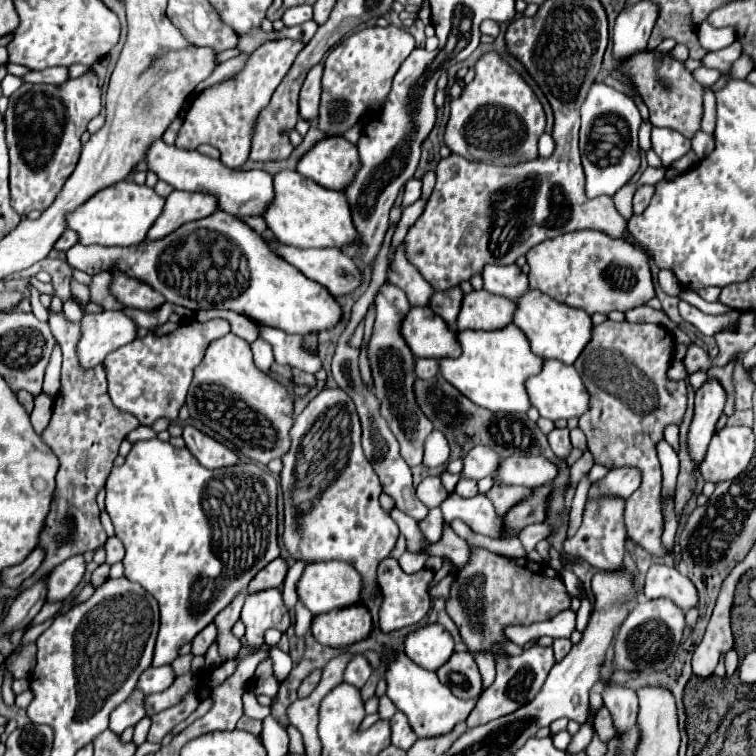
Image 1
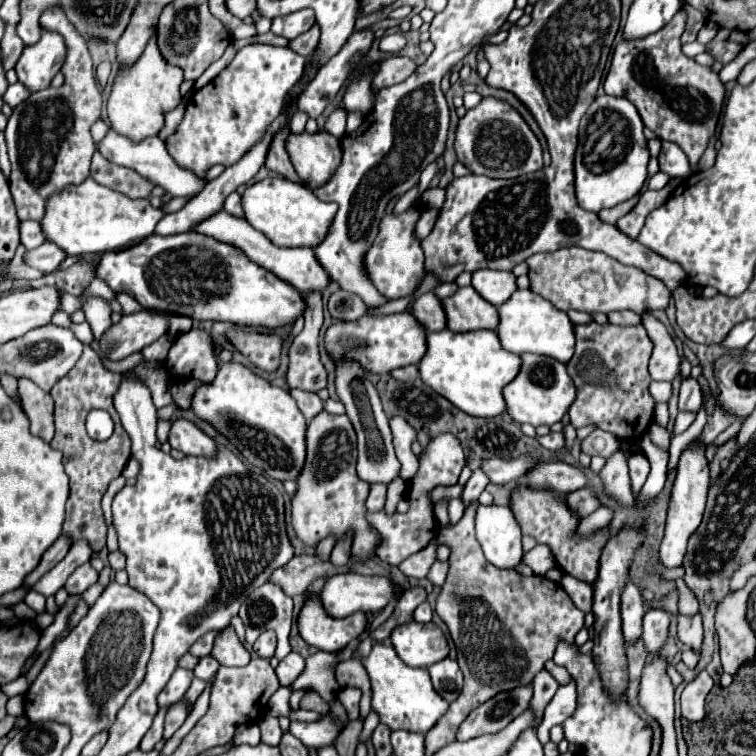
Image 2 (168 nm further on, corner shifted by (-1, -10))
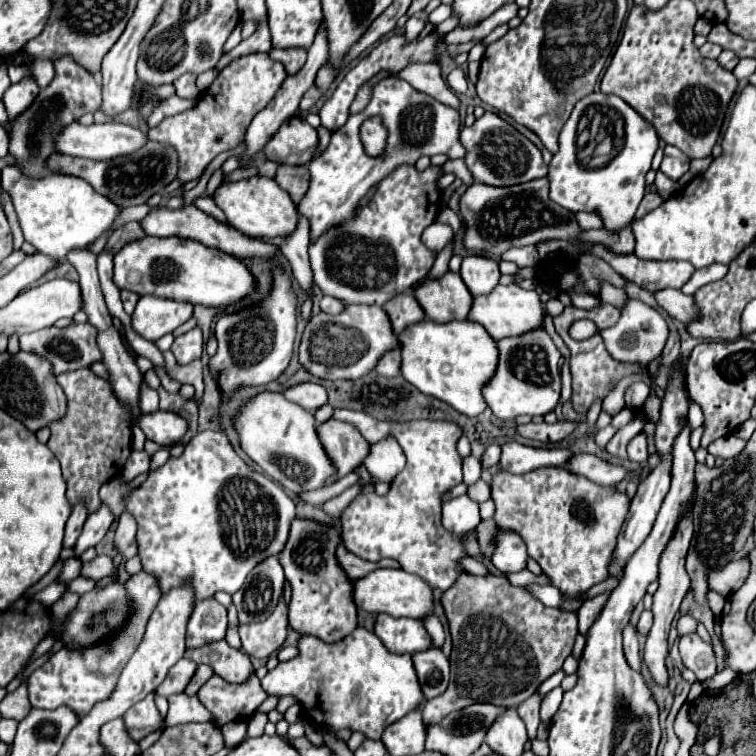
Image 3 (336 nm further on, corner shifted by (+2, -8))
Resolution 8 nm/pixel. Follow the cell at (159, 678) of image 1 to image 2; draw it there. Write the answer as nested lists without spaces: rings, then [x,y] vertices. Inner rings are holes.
[[[176,668],[170,682],[166,684],[166,688],[162,690],[162,694],[158,696],[158,704],[160,706],[172,706],[176,704],[178,700],[182,700],[182,696],[186,694],[186,690],[190,688],[190,682],[194,678],[194,672],[192,670],[186,670],[186,668]]]

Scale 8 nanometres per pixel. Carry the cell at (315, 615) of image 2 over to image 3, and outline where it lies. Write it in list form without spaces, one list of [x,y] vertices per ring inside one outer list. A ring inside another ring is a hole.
[[[295,518],[289,540],[279,556],[285,578],[291,582],[293,594],[289,602],[289,624],[299,634],[317,636],[323,642],[339,642],[357,628],[357,608],[351,600],[351,580],[337,566],[335,548],[339,534],[335,528]]]

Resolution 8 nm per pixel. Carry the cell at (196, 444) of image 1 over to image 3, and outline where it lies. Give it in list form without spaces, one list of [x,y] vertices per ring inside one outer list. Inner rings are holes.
[[[153,412],[153,414],[143,414],[137,422],[137,426],[145,432],[145,436],[159,446],[173,446],[183,440],[183,436],[189,430],[189,424],[183,416],[175,412]]]

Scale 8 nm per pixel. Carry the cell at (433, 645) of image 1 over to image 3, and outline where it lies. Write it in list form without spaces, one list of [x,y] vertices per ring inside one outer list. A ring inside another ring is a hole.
[[[379,614],[375,634],[381,638],[385,648],[395,654],[415,654],[433,646],[423,622],[415,622],[413,618],[391,618],[387,614]]]

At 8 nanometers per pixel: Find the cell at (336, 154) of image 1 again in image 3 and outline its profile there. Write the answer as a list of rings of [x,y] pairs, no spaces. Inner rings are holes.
[[[301,116],[287,120],[265,146],[265,156],[277,164],[307,166],[317,152],[319,136]]]

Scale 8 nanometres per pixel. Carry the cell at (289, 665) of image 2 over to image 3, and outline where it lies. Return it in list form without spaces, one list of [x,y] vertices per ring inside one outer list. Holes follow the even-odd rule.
[[[361,626],[357,630],[353,630],[347,638],[343,638],[335,644],[325,644],[315,636],[301,636],[299,650],[301,650],[301,654],[297,658],[291,658],[287,662],[279,662],[277,668],[273,668],[261,680],[261,684],[269,694],[297,696],[303,710],[305,710],[305,716],[317,724],[327,724],[337,730],[351,728],[355,732],[367,734],[367,738],[371,738],[371,740],[379,740],[383,730],[389,724],[403,718],[403,714],[421,709],[423,702],[425,702],[421,686],[419,686],[419,678],[417,678],[413,662],[411,662],[411,656],[409,654],[391,654],[375,634],[363,630]],[[307,696],[317,696],[315,708],[307,706]]]

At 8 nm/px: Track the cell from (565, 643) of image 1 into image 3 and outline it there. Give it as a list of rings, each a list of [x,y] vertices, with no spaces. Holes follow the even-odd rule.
[[[535,692],[531,698],[527,698],[525,702],[521,702],[517,706],[517,714],[519,718],[525,722],[527,732],[529,732],[529,740],[533,740],[537,736],[537,726],[539,726],[539,706],[541,706],[541,694]]]

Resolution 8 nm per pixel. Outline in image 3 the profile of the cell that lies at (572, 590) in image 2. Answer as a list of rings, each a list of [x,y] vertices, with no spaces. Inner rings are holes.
[[[599,594],[599,596],[595,596],[591,600],[585,600],[581,604],[581,608],[577,610],[577,616],[579,616],[579,632],[581,634],[587,634],[587,630],[595,622],[595,616],[599,614],[599,610],[603,610],[607,598],[609,598],[609,594]]]

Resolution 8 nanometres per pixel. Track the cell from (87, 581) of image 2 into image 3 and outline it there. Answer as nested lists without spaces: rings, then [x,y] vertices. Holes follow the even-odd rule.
[[[97,556],[91,562],[83,562],[81,566],[81,576],[89,578],[89,580],[101,580],[103,576],[107,576],[113,570],[113,560],[109,556]]]

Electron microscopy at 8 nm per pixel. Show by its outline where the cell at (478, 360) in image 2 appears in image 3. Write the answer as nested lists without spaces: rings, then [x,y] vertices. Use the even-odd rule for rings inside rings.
[[[421,320],[419,324],[405,328],[405,332],[399,334],[399,340],[403,356],[401,374],[407,382],[411,382],[423,394],[453,406],[465,416],[479,416],[487,410],[481,390],[483,382],[489,382],[495,376],[499,348],[483,326],[471,320],[453,320],[447,324]]]

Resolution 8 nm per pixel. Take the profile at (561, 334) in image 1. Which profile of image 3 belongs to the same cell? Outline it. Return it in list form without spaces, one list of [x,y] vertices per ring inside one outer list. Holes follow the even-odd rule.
[[[499,284],[491,294],[475,296],[469,320],[483,324],[485,330],[491,334],[491,338],[499,340],[499,338],[527,334],[527,330],[537,330],[539,326],[543,326],[545,316],[547,316],[545,304],[541,302],[541,298],[535,290],[525,290],[525,288],[519,288],[515,284],[511,284],[511,286]]]

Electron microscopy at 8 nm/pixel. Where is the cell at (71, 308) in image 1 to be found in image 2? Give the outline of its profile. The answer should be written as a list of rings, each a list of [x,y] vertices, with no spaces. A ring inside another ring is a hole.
[[[102,278],[92,280],[92,284],[88,286],[88,290],[90,290],[90,296],[102,296],[106,300],[116,300],[116,292]]]

